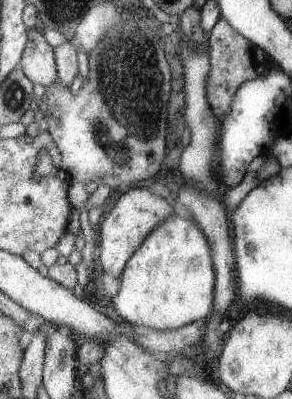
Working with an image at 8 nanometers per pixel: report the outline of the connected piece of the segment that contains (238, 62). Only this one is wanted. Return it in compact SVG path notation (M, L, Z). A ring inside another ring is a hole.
M219 16L209 34L209 67L211 70L207 78L205 95L216 118L221 118L231 110L231 103L239 86L256 78L256 72L254 72L256 66L250 66L250 62L254 62L252 52L248 50L250 41L233 29L225 18Z

